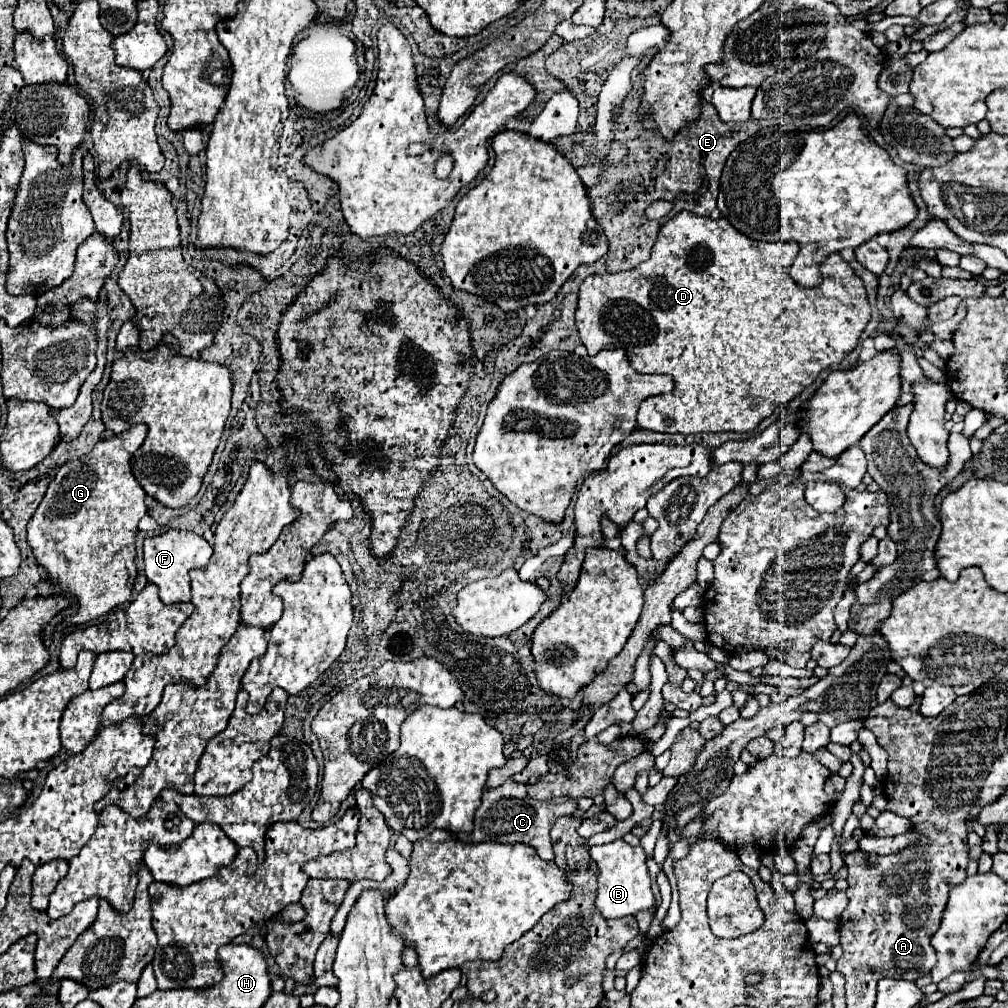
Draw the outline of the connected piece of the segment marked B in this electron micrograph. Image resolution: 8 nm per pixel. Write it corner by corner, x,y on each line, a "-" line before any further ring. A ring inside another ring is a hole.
616,839
606,845
590,847
590,857
598,865
598,897
596,909
606,919
618,919
626,915
634,915
636,911
654,907
656,899
650,887
650,875
646,867
646,855
642,847
632,847
624,839

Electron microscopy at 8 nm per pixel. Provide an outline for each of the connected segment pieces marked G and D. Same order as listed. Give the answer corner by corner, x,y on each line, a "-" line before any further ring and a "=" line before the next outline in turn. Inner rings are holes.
144,423
134,425
134,427
126,429
126,431
120,433
120,435
114,435
114,437
110,437
110,439
100,439
88,455
66,461
66,463
56,471
56,477
52,479
52,483
50,483
50,487
48,487
48,491
46,491
42,503
38,505
34,517
28,521
28,545
30,545
30,549
32,549
36,561
48,571
48,577
50,577
50,581
54,583
56,589
60,589
60,591
72,595
72,597
78,601
78,611
76,611
74,615
66,617
66,621
62,623
62,627
94,621
96,617
106,615
106,613
110,613
114,607
126,603
126,601
130,599
130,595
132,595
132,587
134,587
134,581
136,581
136,533
138,533
138,523
140,523
140,519
146,515
146,491
140,487
140,483
138,483
138,481
134,479
134,475
132,475
130,457
132,457
132,453
144,443
146,433
148,433
148,427
146,427
=
682,211
674,217
670,217
660,233
658,241
654,245
654,253
648,261
638,265
636,269
630,269
626,273
610,273
610,275
590,275
580,285
580,297
578,297
578,309
576,309
576,327
580,333
580,341
588,349
590,355
596,355
602,349
624,349
630,363
638,373
664,373
674,377
674,395
662,395
662,397
648,397
638,411
638,427
656,431
656,433
720,433
720,431
734,431
734,433
748,433
758,427
762,419
766,419
778,406
785,407
798,393
804,391
804,387
812,385
820,371
828,367
838,367
840,361
854,351
862,331
866,329
870,321
870,303
866,297
866,289
862,279
852,271
852,267
838,255
832,253
826,263
822,265
822,285
814,289
806,289
794,283
790,277
790,265
798,255
798,243
786,241
786,243
760,243
754,239
748,239
746,235
738,233
726,219
710,219
710,217
698,217
688,211

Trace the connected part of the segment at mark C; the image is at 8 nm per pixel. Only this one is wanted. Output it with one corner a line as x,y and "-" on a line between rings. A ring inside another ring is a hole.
506,781
498,789
486,791
482,795
482,803
474,815
474,831
468,835
460,835
466,843
482,843
482,841
496,841
496,843
526,843
538,851
538,855
546,861
554,859
552,843
550,843
550,829
554,821
562,815
574,813
578,807
576,799
572,797
558,797
550,801
534,801
526,797
526,785

